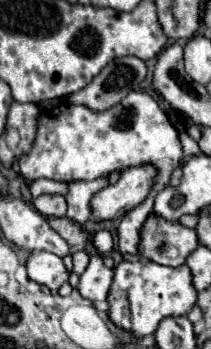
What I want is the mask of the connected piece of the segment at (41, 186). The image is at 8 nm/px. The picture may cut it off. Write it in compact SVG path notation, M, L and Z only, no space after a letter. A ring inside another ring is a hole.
M40 178L40 180L34 180L32 184L30 184L30 192L32 192L32 196L36 198L36 196L40 196L40 194L66 194L66 184L64 182L58 182L58 180L44 180L44 178Z

